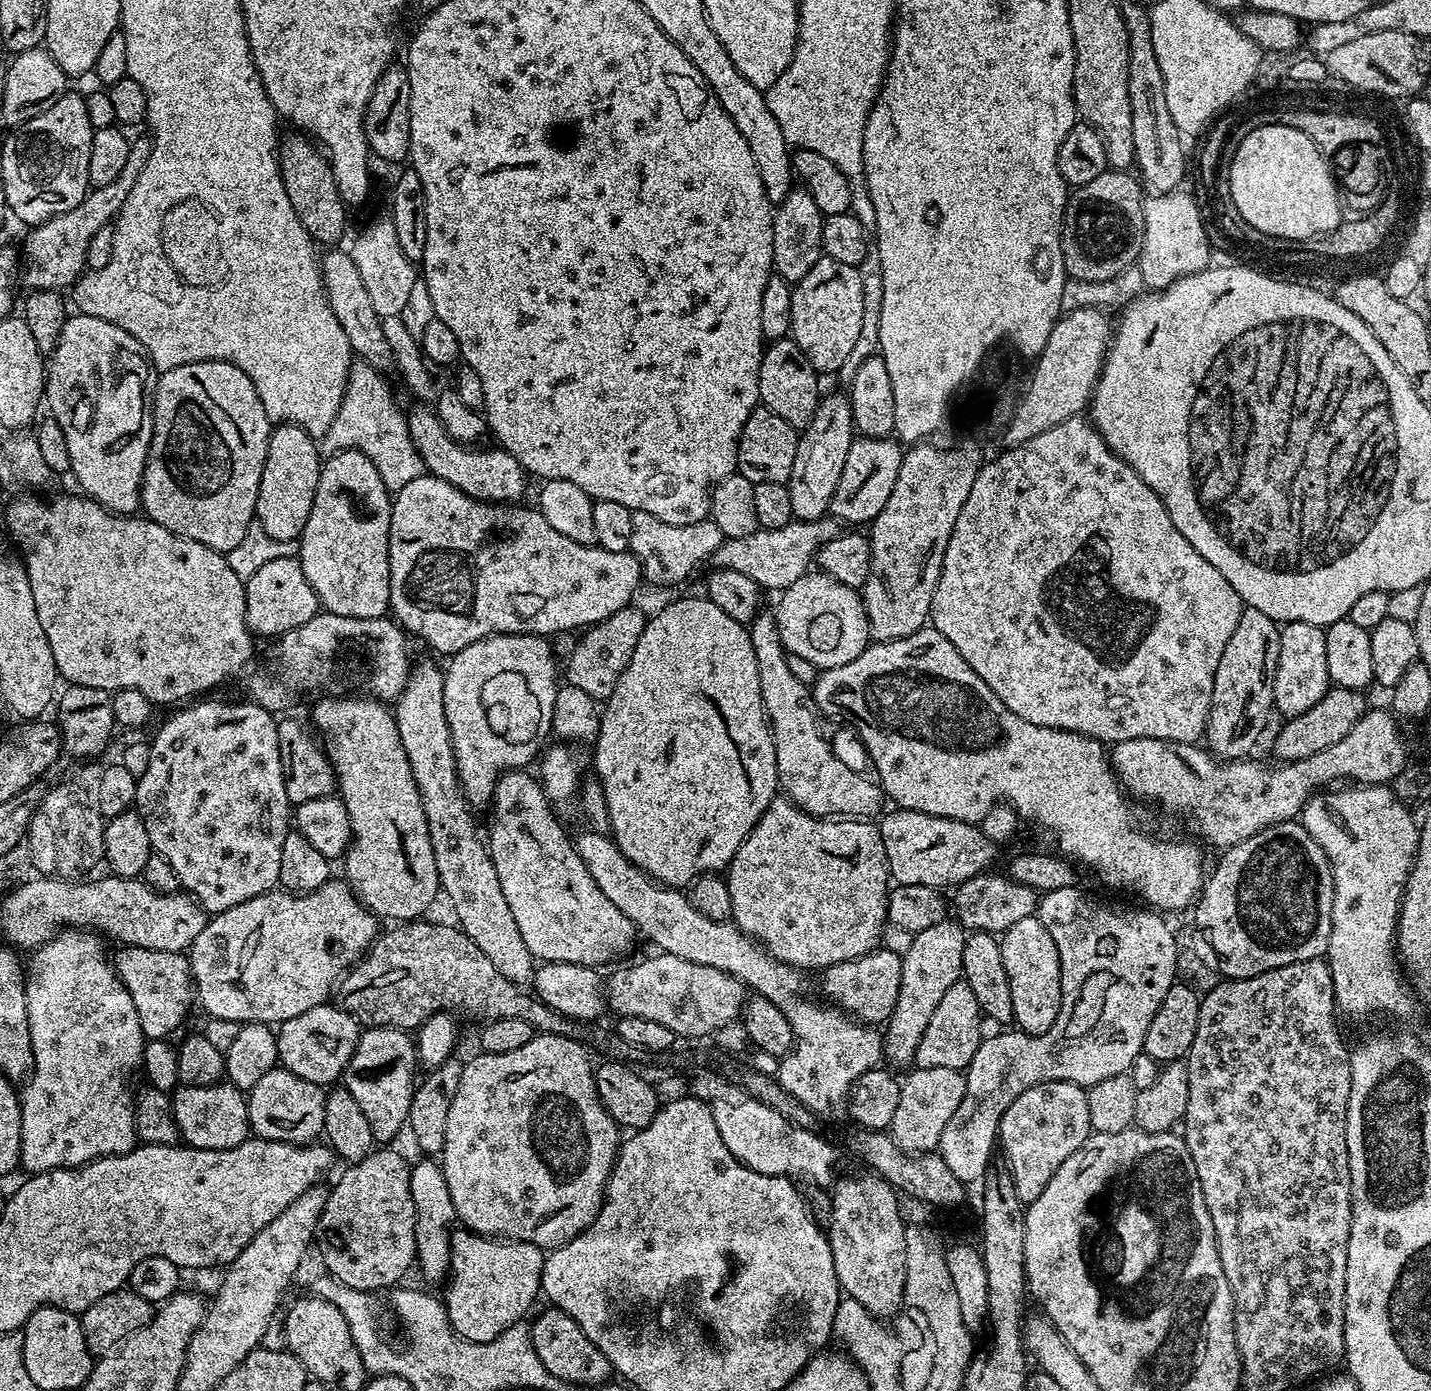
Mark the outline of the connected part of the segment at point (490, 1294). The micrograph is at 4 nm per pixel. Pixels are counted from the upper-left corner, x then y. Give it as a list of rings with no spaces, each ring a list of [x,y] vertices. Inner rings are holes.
[[[475,1232],[452,1233],[452,1271],[447,1283],[448,1321],[452,1329],[470,1342],[485,1344],[498,1338],[510,1326],[521,1323],[541,1295],[540,1279],[545,1253],[521,1240],[477,1236]]]

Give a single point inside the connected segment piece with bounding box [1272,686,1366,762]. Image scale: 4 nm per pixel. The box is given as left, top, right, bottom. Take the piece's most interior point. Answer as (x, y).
(1332, 717)

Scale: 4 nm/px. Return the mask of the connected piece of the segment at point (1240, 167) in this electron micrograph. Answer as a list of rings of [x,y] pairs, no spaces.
[[[1285,124],[1262,125],[1243,139],[1229,168],[1230,194],[1238,214],[1271,236],[1310,240],[1332,232],[1342,222],[1342,196],[1325,153],[1302,130]]]

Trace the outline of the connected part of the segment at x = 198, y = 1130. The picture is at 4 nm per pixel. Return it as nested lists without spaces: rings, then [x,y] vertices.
[[[221,1082],[201,1088],[184,1086],[179,1090],[181,1092],[177,1096],[171,1097],[172,1113],[176,1115],[176,1125],[180,1127],[183,1143],[187,1147],[226,1150],[249,1139],[248,1101],[239,1088]]]

